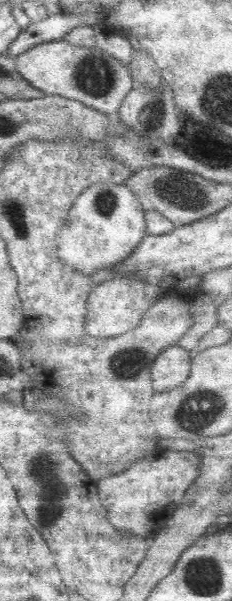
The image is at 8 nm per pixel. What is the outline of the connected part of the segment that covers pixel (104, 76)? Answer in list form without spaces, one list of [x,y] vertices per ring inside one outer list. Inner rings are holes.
[[[64,38],[55,42],[43,42],[22,52],[16,58],[16,69],[31,86],[47,95],[77,100],[111,116],[116,116],[121,102],[135,87],[129,67],[108,54],[103,54],[96,46],[83,48],[67,42]]]

